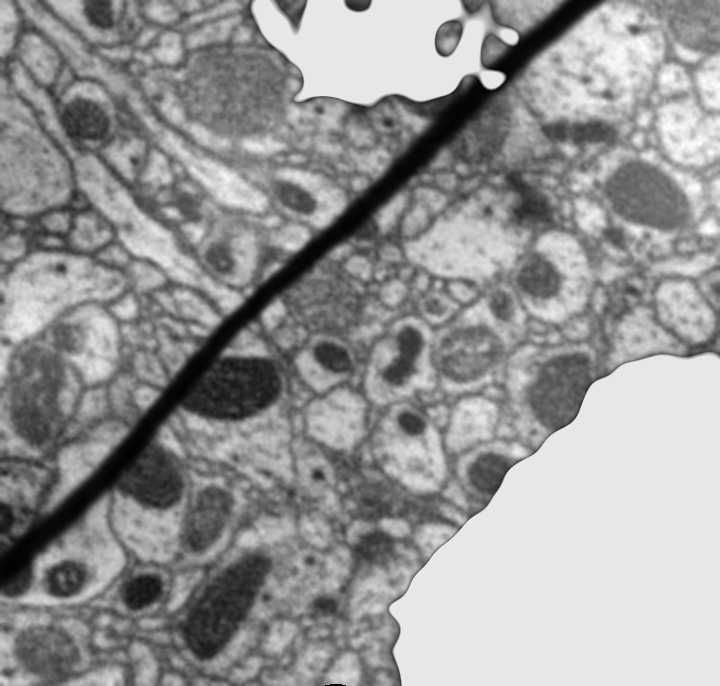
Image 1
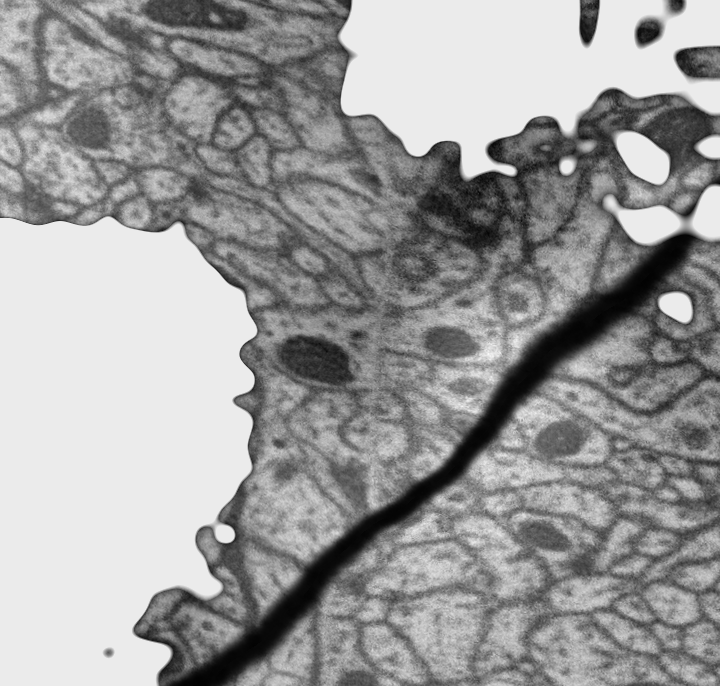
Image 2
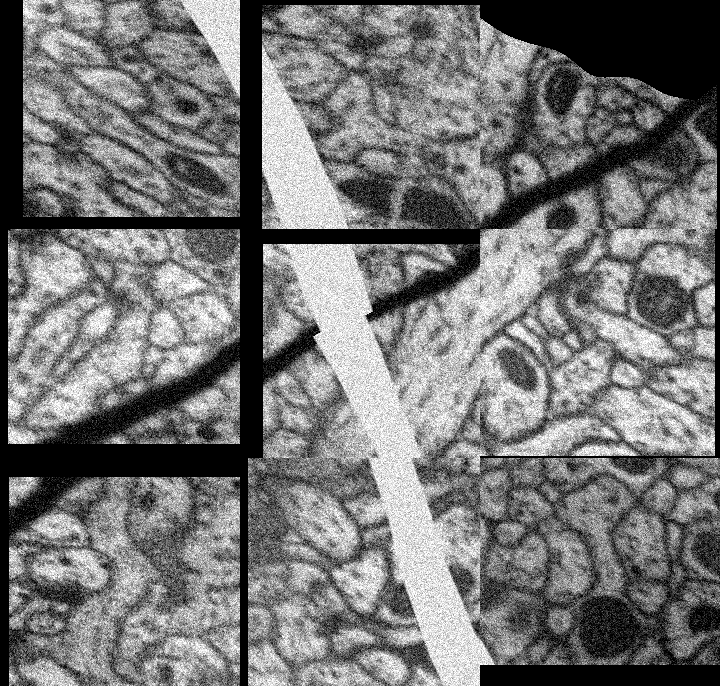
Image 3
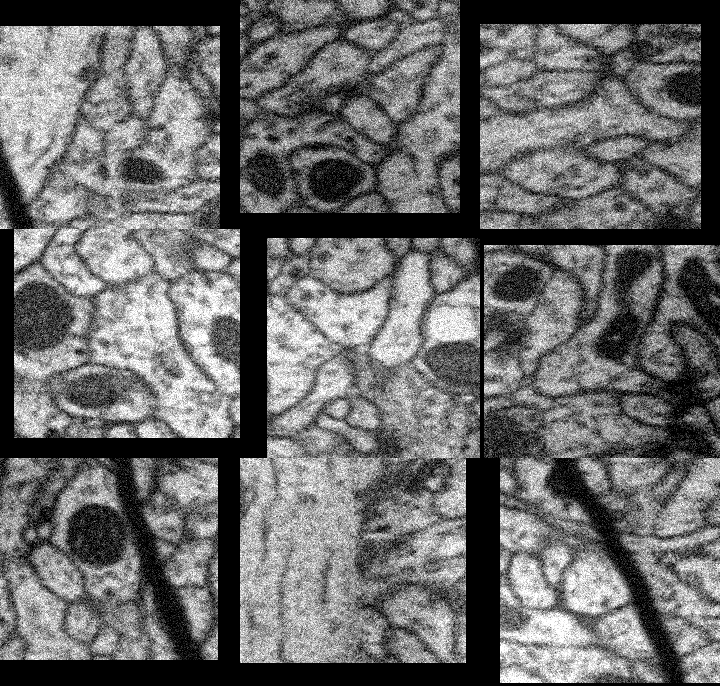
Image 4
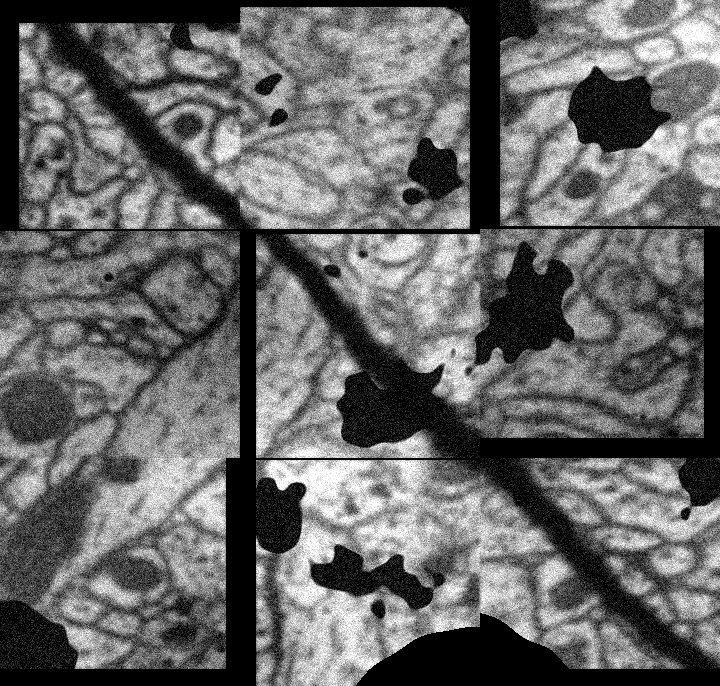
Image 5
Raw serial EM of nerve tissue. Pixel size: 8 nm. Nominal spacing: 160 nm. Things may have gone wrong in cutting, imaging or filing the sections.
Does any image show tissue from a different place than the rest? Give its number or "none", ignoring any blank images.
1

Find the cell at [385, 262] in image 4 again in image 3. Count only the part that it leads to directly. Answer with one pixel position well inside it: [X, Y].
[609, 625]

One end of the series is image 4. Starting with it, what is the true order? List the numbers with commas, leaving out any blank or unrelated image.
4, 3, 5, 2

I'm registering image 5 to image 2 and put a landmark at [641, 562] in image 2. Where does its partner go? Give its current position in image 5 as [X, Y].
[653, 556]

